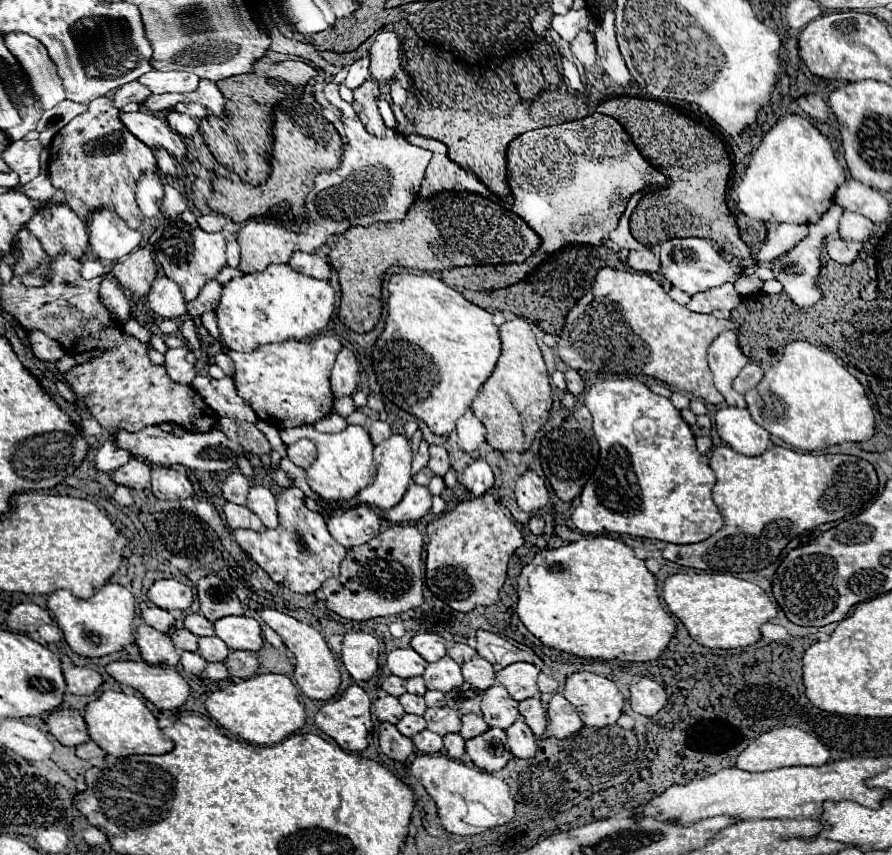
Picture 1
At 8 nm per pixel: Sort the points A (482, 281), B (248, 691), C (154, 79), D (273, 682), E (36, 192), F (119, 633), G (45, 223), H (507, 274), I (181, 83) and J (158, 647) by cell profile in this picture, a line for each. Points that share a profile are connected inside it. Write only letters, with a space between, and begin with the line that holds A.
A H
B D
C I
E
F
G
J

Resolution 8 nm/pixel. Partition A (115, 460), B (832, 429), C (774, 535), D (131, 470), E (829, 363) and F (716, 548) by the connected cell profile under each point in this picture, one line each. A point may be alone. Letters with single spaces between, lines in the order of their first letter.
A
B E
C F
D

